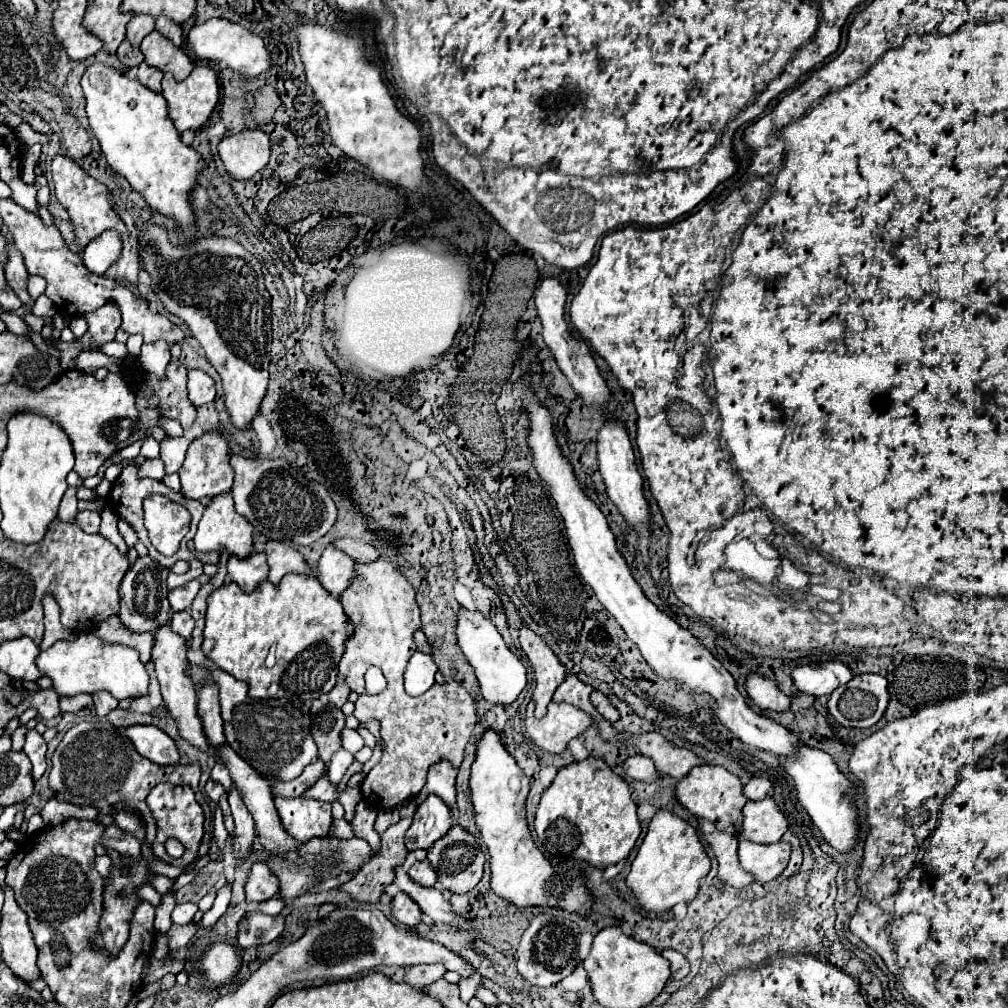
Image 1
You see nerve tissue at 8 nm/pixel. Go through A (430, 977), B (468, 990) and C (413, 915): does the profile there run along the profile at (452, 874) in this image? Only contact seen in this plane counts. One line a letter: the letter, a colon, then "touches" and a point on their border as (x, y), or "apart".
A: apart
B: apart
C: apart

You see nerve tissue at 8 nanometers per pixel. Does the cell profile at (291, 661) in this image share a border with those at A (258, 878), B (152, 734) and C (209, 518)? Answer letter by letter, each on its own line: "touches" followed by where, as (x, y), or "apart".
A: apart
B: apart
C: apart

